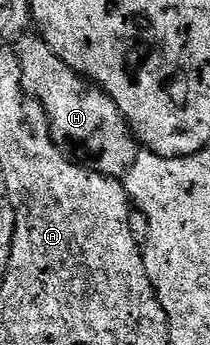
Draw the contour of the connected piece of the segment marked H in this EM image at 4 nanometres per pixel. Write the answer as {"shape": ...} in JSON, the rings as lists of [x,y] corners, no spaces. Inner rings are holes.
{"shape":[[[23,33],[17,42],[16,53],[23,87],[32,98],[34,93],[35,100],[39,102],[35,103],[46,114],[51,138],[63,147],[75,146],[78,150],[87,150],[94,157],[93,169],[101,174],[125,175],[138,157],[140,146],[131,134],[130,125],[126,123],[120,108],[116,108],[114,101],[99,86],[68,68],[68,64],[64,64],[64,60],[60,60],[60,56],[56,56],[56,52],[52,52],[52,48],[48,48],[37,33]]]}

